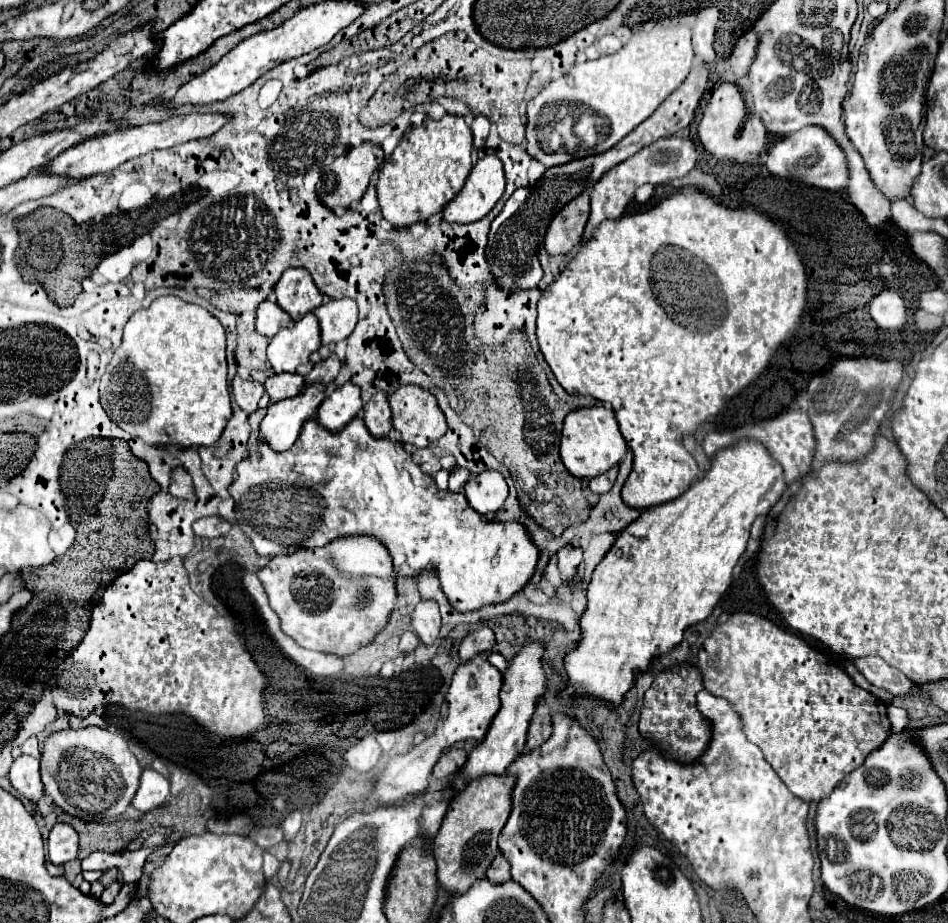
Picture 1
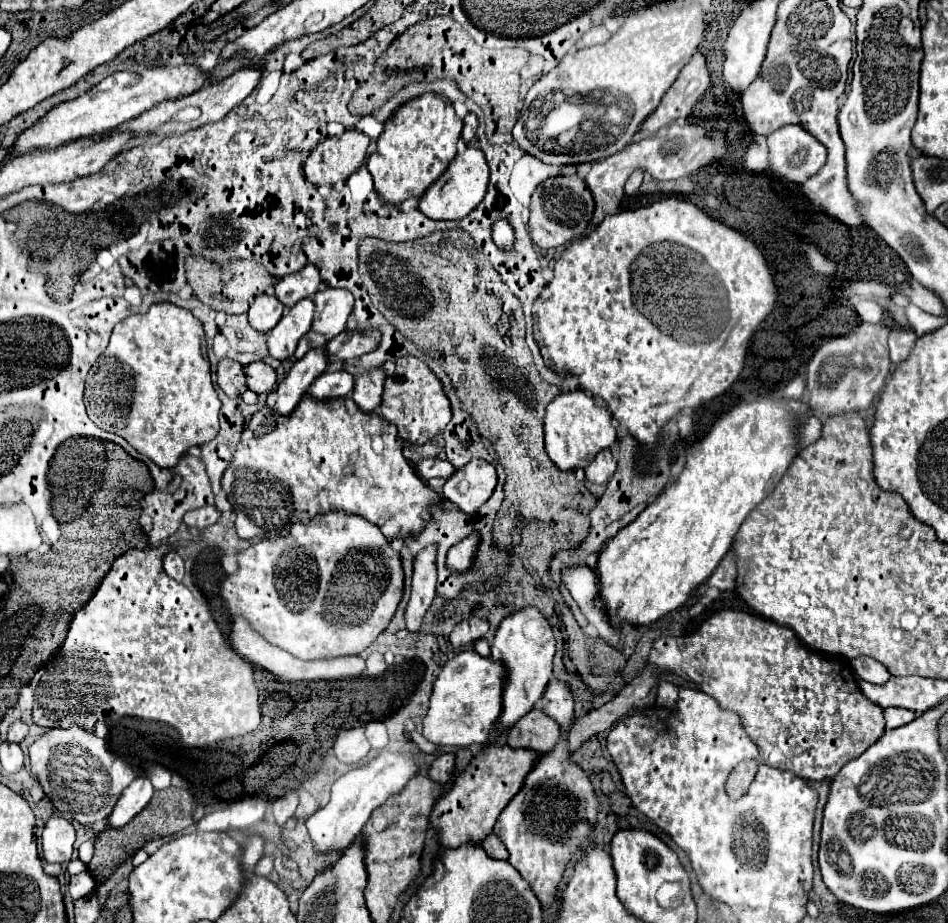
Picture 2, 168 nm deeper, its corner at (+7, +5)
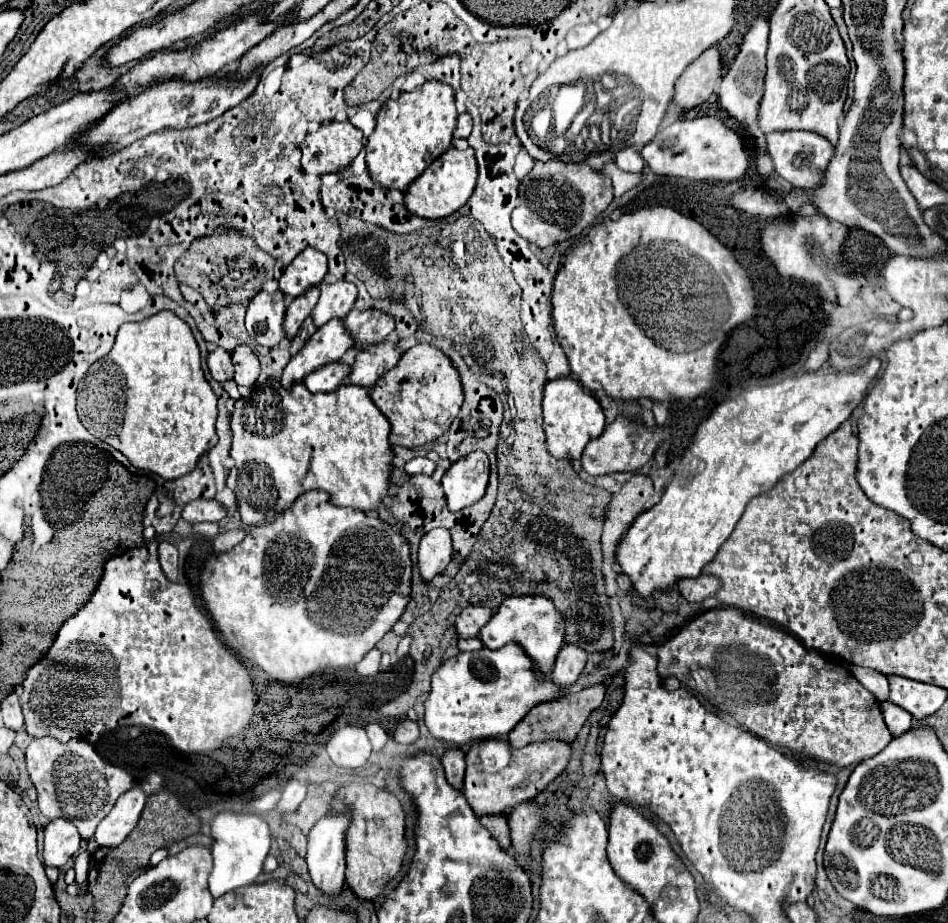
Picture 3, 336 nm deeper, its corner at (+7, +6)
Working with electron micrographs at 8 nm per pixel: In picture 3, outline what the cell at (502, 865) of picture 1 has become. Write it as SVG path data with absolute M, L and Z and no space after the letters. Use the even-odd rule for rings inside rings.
M493 815L493 817L481 817L483 827L487 827L491 831L491 837L501 845L501 849L509 849L511 847L511 839L509 839L509 827L503 815Z

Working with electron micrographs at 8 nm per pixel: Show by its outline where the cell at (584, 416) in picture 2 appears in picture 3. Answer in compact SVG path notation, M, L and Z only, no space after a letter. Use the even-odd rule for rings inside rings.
M571 377L555 379L545 385L543 397L543 431L547 451L559 461L577 461L585 445L597 439L605 429L605 415L599 401L585 393L585 389Z

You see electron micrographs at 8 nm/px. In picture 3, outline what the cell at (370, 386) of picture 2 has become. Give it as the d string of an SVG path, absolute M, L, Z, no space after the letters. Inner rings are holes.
M379 343L373 345L371 349L365 349L357 355L355 365L351 367L351 383L365 387L371 391L371 387L385 375L389 369L393 369L399 361L399 353L395 351L395 343Z

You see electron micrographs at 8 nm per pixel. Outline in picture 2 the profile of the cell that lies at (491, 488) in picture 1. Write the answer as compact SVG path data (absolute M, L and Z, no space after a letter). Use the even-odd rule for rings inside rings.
M471 460L467 466L451 474L443 486L443 496L465 514L471 514L489 500L495 484L497 474L493 464L485 460Z

